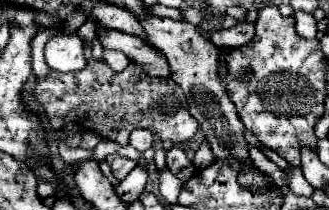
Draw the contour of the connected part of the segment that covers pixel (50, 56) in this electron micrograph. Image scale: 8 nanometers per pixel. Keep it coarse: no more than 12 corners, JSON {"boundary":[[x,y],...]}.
{"boundary":[[77,34],[53,36],[45,46],[51,70],[85,68],[83,42]]}

